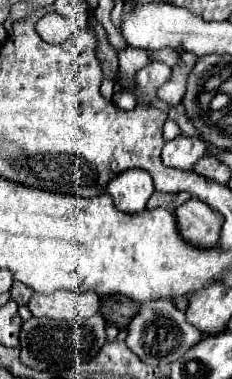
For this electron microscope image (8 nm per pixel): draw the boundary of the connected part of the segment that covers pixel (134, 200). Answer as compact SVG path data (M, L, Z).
M134 168L114 178L106 190L114 198L114 204L118 210L136 214L146 208L146 202L154 194L154 184L146 170Z

